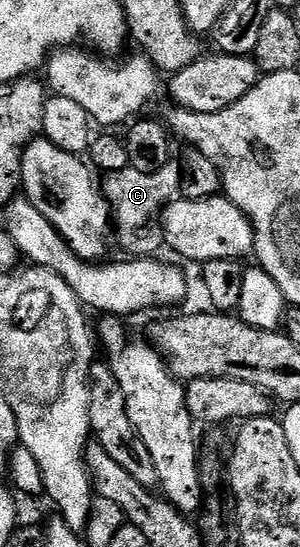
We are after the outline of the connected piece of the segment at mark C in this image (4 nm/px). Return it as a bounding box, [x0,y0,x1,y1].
[100,160,183,256]

